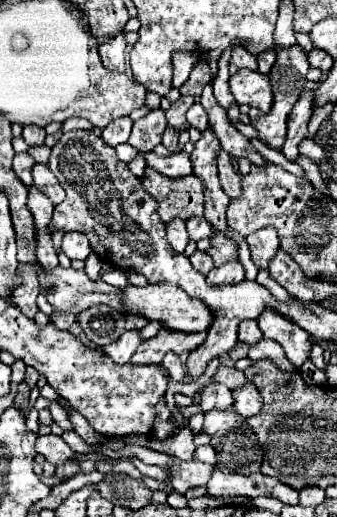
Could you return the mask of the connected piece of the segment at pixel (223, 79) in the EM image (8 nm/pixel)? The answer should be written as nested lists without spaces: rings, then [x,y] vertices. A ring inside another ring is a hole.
[[[237,40],[237,42],[233,42],[225,52],[223,52],[223,56],[219,58],[219,74],[217,74],[217,78],[213,80],[213,92],[215,92],[215,98],[217,98],[217,102],[223,106],[223,108],[229,108],[235,100],[233,100],[233,96],[231,96],[231,90],[229,90],[229,60],[231,60],[231,52],[235,50],[235,48],[239,48],[241,46],[241,42]]]

